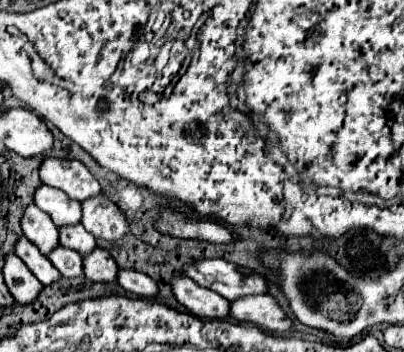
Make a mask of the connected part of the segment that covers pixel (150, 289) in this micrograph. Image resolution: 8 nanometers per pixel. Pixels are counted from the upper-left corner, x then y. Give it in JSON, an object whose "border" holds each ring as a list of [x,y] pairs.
{"border":[[[121,269],[119,277],[117,277],[117,283],[125,291],[131,291],[131,293],[135,293],[139,297],[145,297],[145,299],[151,299],[159,293],[159,285],[149,275],[133,271],[133,269]]]}

